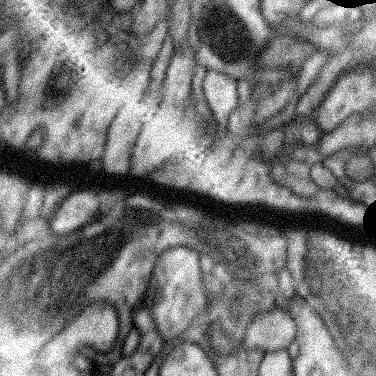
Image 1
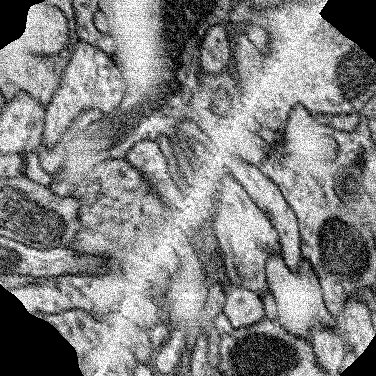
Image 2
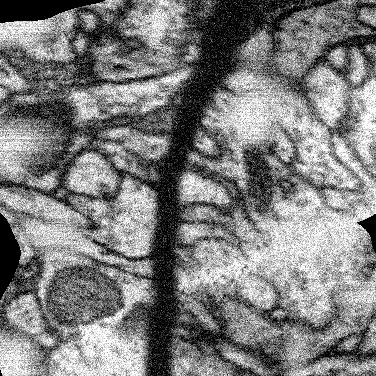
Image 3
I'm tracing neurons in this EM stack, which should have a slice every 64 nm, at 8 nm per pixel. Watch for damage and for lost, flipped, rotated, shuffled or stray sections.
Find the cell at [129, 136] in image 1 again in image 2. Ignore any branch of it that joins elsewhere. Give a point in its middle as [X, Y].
[270, 198]

